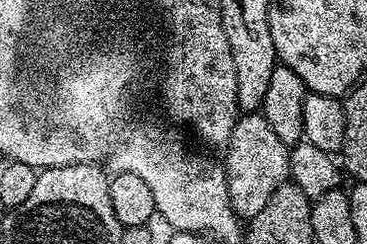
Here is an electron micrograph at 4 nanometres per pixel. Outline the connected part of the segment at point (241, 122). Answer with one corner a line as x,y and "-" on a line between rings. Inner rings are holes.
256,111
239,115
238,121
232,126
232,136
228,138
224,156
230,205
239,218
249,222
256,214
260,214
260,210
264,210
264,206
268,206
268,198
276,194
281,184
287,183
290,174
290,148
284,142
280,142
279,136
273,132
272,126
268,126
261,111

